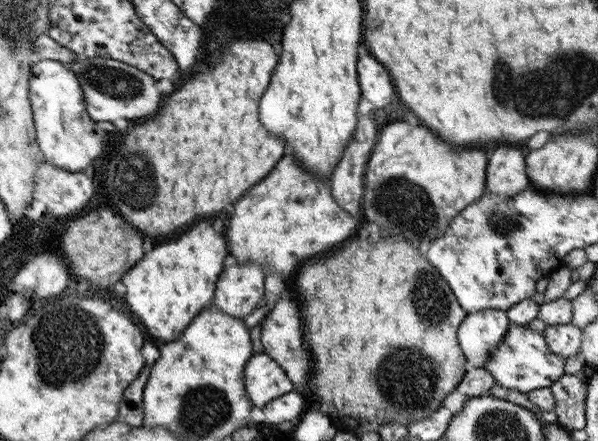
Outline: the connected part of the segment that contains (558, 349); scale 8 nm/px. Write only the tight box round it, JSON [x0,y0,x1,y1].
[542,323,581,359]

